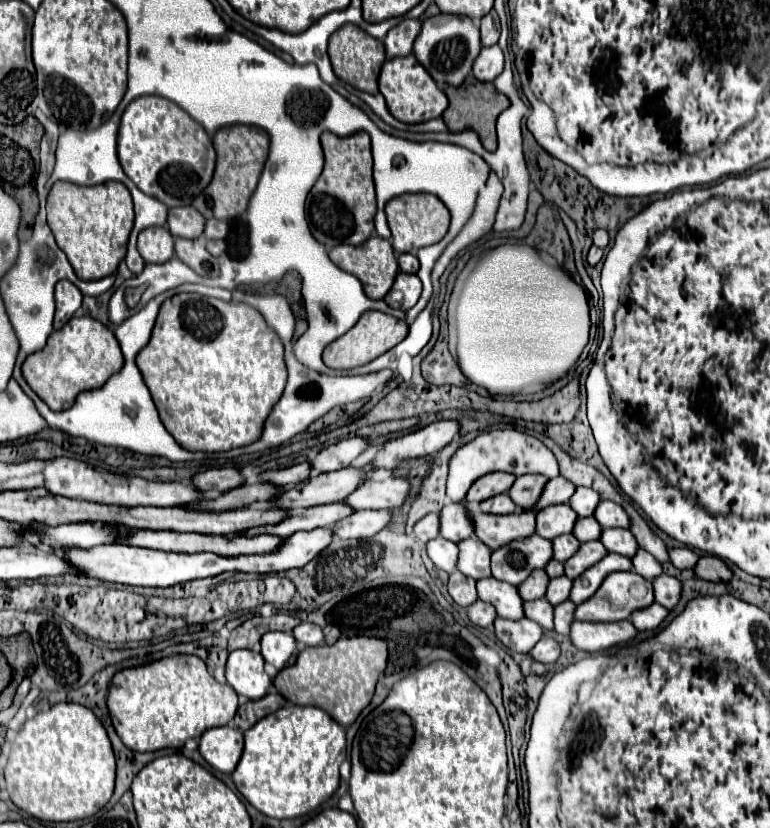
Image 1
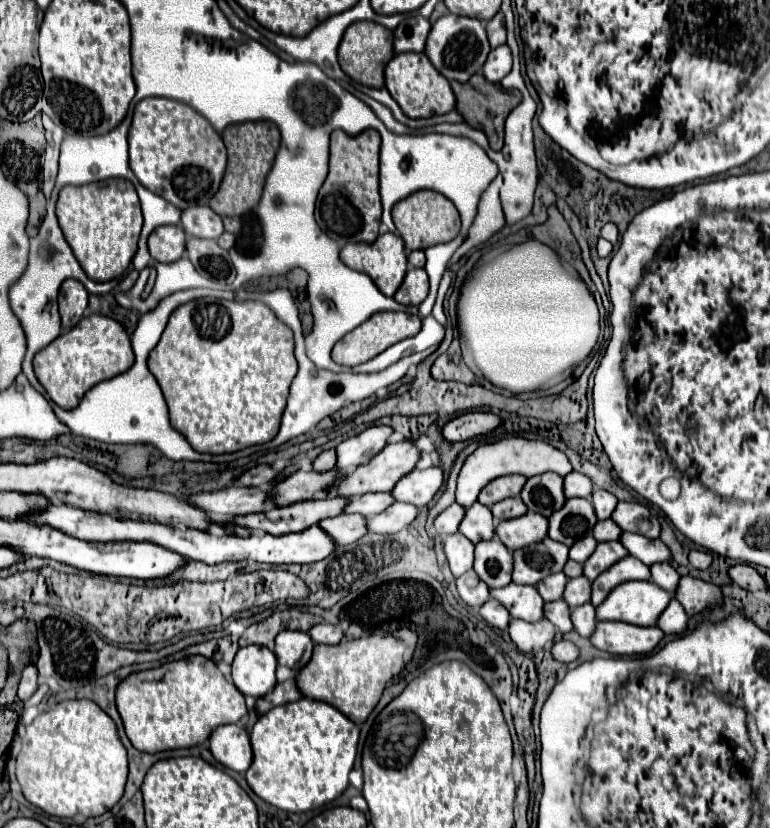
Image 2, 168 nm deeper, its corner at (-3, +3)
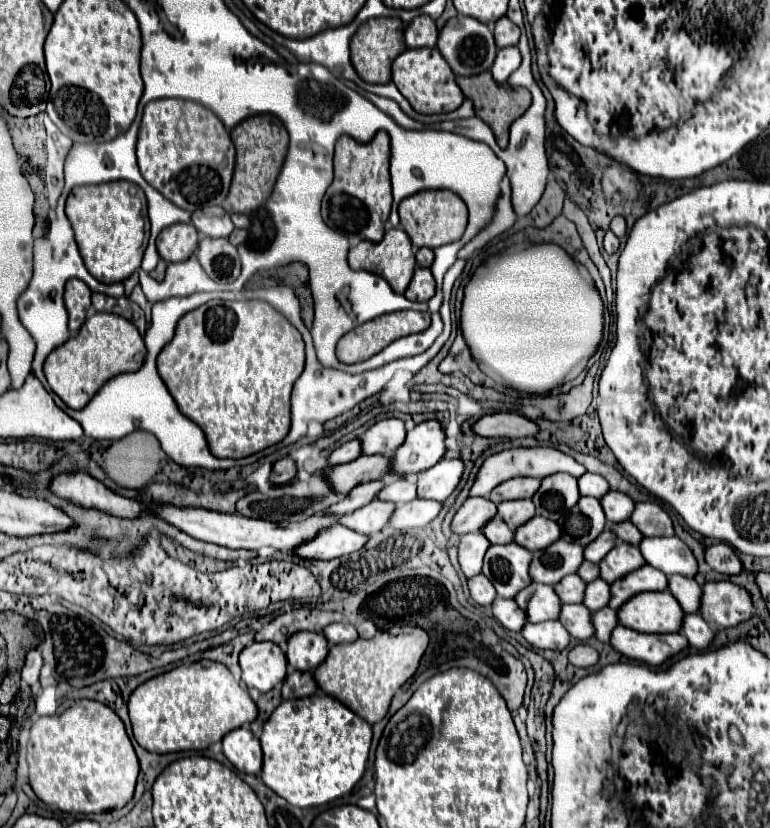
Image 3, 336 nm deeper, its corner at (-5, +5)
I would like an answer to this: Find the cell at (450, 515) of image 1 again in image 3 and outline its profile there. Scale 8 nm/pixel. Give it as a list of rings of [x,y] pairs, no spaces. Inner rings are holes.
[[[491,518],[483,528],[481,534],[491,542],[491,544],[507,544],[513,540],[513,530],[509,530],[509,526],[499,518]]]

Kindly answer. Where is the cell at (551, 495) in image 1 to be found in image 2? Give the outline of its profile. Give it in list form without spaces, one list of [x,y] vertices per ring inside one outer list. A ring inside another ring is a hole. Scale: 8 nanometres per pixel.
[[[571,472],[565,476],[565,496],[567,498],[591,498],[593,494],[593,482],[589,476],[581,474],[581,472]]]

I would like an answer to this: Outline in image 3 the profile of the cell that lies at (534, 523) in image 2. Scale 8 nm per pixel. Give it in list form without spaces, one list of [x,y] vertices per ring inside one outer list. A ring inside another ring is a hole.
[[[533,516],[529,522],[525,522],[515,530],[513,540],[523,548],[527,548],[529,552],[533,552],[553,544],[559,536],[561,536],[561,530],[553,520],[547,520],[543,516]]]

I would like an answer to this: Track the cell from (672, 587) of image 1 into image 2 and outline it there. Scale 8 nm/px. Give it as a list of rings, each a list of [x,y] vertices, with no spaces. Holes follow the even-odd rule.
[[[691,576],[681,578],[679,588],[675,592],[675,598],[683,604],[683,608],[689,616],[699,614],[705,608],[723,604],[721,586],[715,586],[715,584],[709,584],[709,582],[691,578]]]

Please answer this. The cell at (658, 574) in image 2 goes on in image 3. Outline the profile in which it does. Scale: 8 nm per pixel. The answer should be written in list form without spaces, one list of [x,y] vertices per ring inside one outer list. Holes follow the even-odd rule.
[[[671,574],[667,580],[669,580],[669,592],[677,598],[683,612],[697,612],[701,586],[695,582],[695,578],[683,578],[681,574]]]

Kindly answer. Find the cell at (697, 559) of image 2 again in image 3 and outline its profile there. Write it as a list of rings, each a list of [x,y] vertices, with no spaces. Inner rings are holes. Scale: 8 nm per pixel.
[[[713,544],[705,550],[705,562],[723,574],[737,574],[741,572],[741,562],[737,558],[737,554],[733,552],[731,546],[727,544]]]

